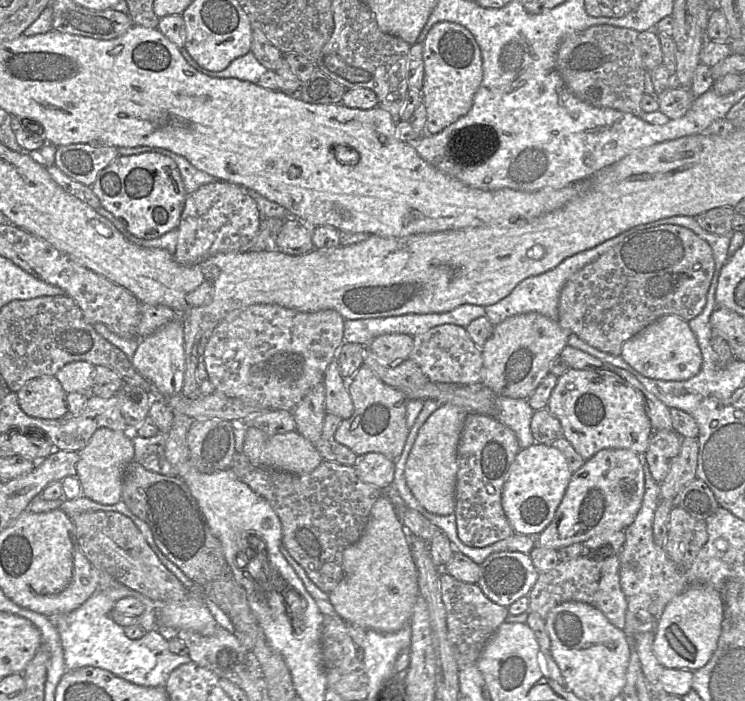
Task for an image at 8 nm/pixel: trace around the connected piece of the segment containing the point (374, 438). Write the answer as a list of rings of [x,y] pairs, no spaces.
[[[361,365],[348,380],[347,389],[354,410],[351,417],[342,419],[334,434],[335,440],[351,449],[358,457],[376,452],[395,462],[404,448],[410,430],[406,424],[406,402],[409,399],[401,390],[384,383],[366,365]]]

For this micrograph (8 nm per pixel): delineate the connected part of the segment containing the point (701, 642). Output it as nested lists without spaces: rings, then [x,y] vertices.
[[[692,585],[664,608],[654,631],[653,652],[664,668],[695,671],[702,668],[717,648],[723,628],[723,601],[708,585]]]

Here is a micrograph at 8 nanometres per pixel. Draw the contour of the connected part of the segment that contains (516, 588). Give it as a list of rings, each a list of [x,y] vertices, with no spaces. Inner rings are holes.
[[[522,552],[492,553],[480,567],[478,586],[490,600],[505,607],[527,596],[539,576],[531,557]]]

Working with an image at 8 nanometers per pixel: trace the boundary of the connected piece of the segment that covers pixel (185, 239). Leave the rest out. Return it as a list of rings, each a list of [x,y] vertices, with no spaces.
[[[213,181],[187,194],[177,227],[174,257],[183,265],[195,265],[219,253],[250,251],[260,224],[261,213],[248,190],[231,182]]]

